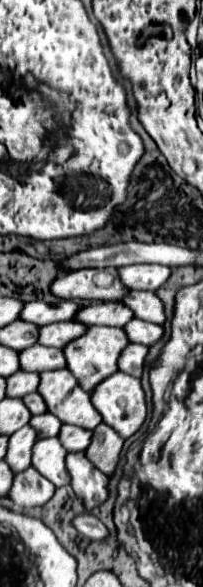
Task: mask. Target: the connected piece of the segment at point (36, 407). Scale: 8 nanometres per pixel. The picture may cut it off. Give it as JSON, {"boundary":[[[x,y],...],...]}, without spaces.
{"boundary":[[[31,393],[31,395],[25,395],[21,399],[25,403],[25,407],[31,411],[31,415],[41,415],[47,411],[47,405],[43,403],[43,399],[37,395],[37,393]]]}

